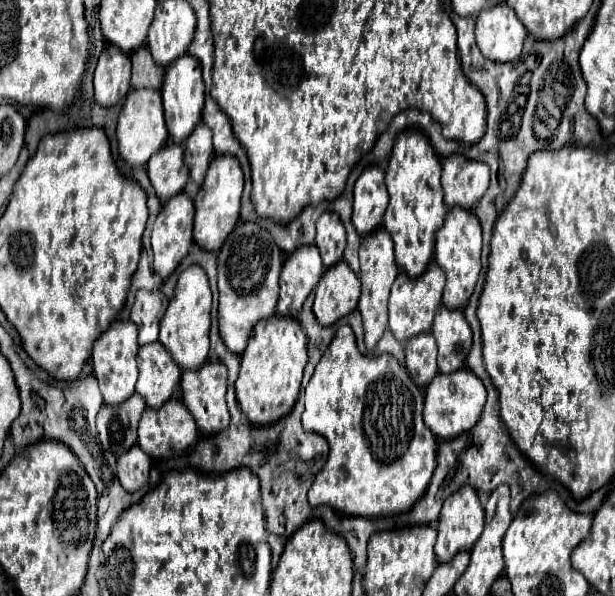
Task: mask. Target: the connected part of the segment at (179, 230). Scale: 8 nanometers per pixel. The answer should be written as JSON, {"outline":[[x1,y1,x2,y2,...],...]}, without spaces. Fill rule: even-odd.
{"outline":[[179,193,169,199,157,215,151,235,153,269,163,279,177,269,193,243,193,213,193,201,187,193]]}

